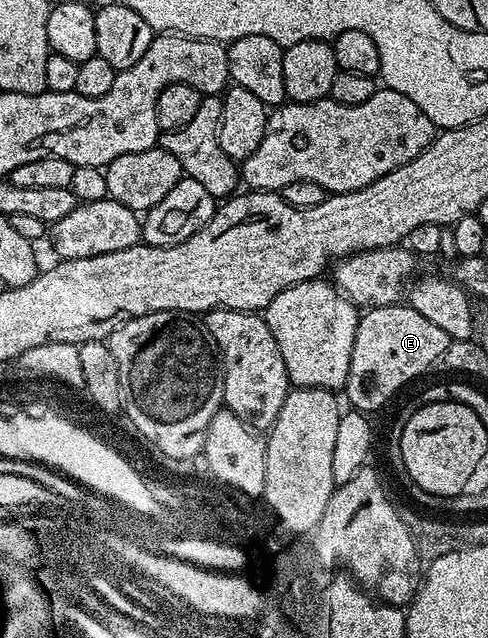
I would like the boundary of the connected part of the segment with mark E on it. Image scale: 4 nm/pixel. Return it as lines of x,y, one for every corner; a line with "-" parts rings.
407,303
374,307
361,312
358,331
354,335
354,351
350,355
350,371
342,390
353,410
372,415
403,385
432,369
432,364
446,351
450,338
442,327
430,323
426,315
418,315

